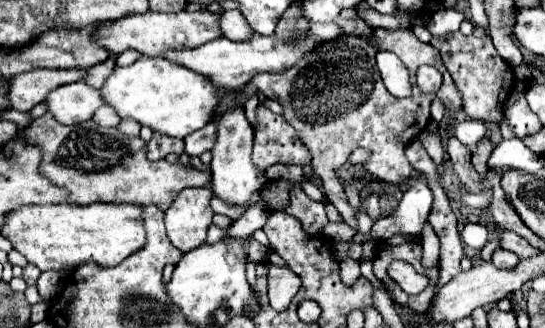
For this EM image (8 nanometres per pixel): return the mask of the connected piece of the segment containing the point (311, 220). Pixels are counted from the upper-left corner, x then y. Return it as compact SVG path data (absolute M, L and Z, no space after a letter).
M292 188L290 190L290 202L284 208L290 216L298 218L302 224L302 230L308 236L318 236L322 234L322 228L328 224L328 216L324 210L324 202L314 202L310 200L302 188Z

